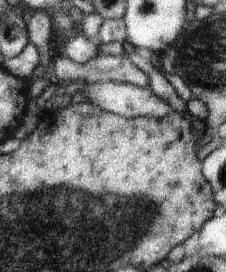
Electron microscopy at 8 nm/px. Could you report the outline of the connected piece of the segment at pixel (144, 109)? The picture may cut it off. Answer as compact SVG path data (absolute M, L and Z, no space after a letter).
M105 82L102 84L87 84L87 88L83 93L85 93L87 99L93 99L95 103L101 103L101 107L105 107L107 111L125 115L129 119L131 117L155 117L155 119L161 119L161 117L165 117L173 111L168 101L157 97L149 86L142 88L127 82Z

